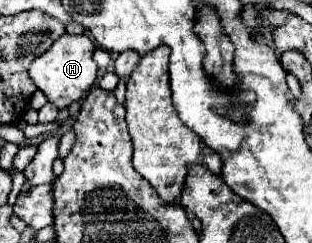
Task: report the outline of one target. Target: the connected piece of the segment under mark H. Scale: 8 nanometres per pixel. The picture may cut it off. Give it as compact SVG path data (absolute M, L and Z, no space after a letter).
M65 34L57 42L53 42L53 46L43 56L31 62L29 76L37 86L37 90L41 90L53 106L57 106L59 110L67 108L71 102L81 100L95 84L97 64L93 60L93 50L95 50L95 44L87 34L81 34L81 36Z

